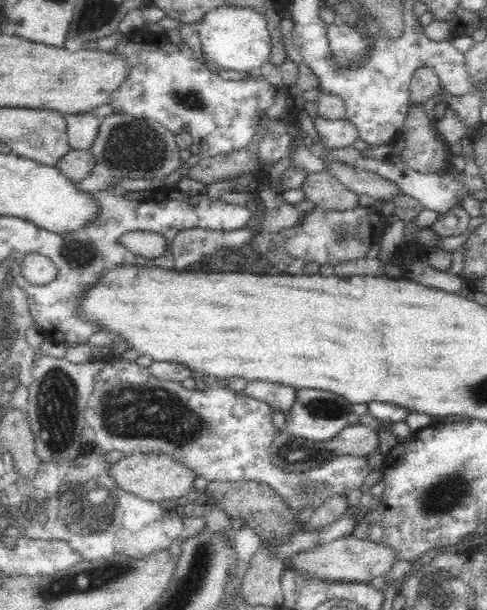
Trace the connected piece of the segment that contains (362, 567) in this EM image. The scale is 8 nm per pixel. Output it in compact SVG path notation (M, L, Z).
M342 537L342 539L336 539L328 545L320 545L316 549L294 555L292 563L284 561L284 569L298 569L298 571L304 571L304 573L310 573L314 577L328 579L328 581L370 583L372 585L372 581L378 579L378 577L388 579L388 575L392 573L392 569L400 561L402 561L400 555L392 547L378 545L378 543L372 543L372 541L360 541L356 537Z

